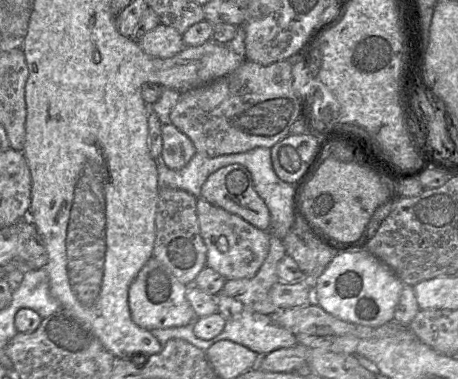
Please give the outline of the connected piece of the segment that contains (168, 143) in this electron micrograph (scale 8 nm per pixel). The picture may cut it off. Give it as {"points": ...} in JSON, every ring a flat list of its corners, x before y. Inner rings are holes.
{"points":[[173,124,162,126,163,148,160,156,168,168,181,170,196,154,192,141]]}

